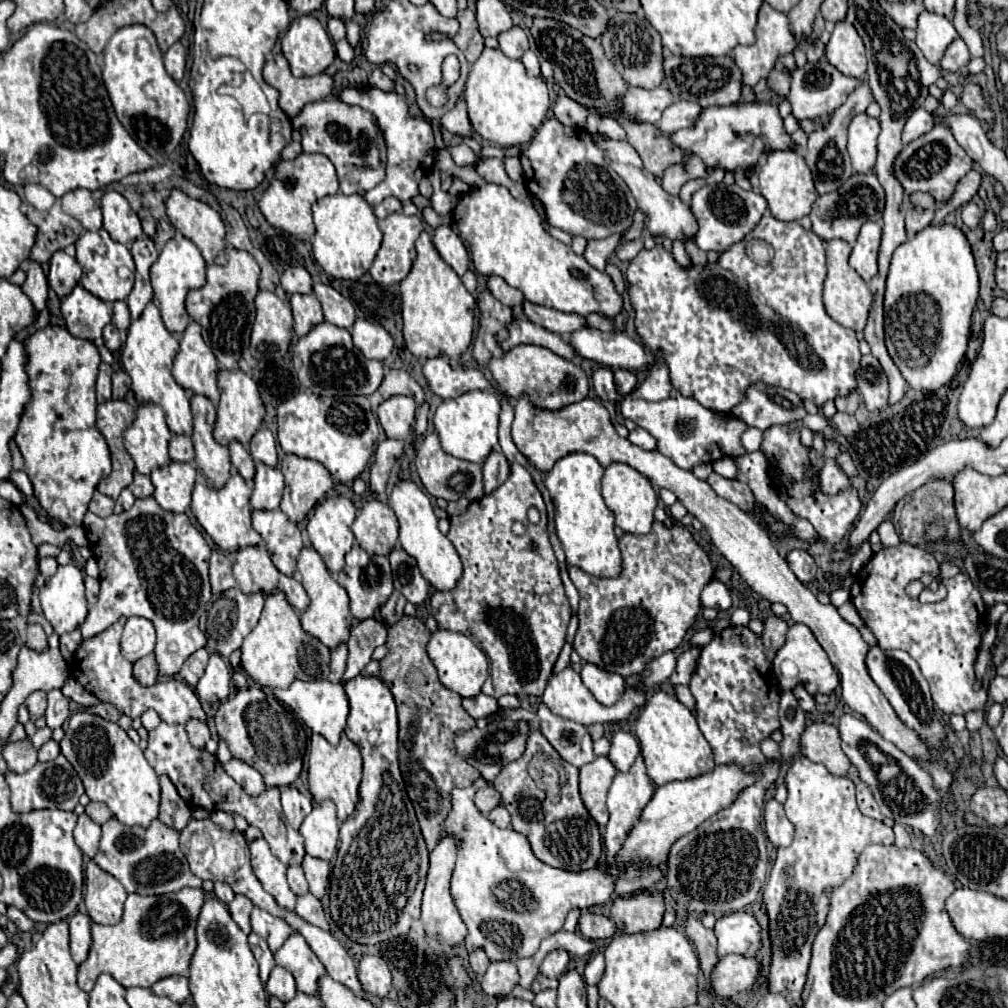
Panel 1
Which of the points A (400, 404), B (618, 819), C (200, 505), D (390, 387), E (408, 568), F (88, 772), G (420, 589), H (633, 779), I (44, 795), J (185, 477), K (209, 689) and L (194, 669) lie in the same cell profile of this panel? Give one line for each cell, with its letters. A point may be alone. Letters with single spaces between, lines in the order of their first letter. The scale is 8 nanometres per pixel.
A
B H
C
D
E G
F
I
J
K
L

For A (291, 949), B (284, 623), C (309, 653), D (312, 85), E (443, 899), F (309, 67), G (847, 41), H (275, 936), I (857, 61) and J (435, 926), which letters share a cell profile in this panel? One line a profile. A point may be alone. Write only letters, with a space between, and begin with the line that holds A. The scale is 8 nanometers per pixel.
A
B C
D
E J
F
G I
H

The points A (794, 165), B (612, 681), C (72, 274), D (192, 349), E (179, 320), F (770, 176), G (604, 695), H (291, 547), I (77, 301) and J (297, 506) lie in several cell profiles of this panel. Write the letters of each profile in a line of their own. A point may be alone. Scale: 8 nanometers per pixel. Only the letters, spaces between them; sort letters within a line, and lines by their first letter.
A F
B G
C
D
E
H
I
J

